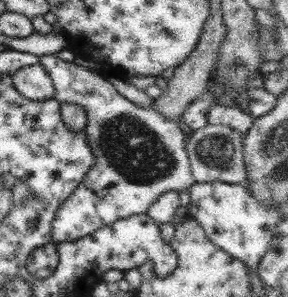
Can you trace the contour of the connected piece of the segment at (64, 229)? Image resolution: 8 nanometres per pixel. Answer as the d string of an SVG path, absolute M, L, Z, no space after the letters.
M55 54L39 57L38 65L49 74L55 100L59 103L79 105L85 110L83 131L85 131L88 146L94 157L91 169L54 213L50 231L53 244L77 241L94 231L110 226L114 221L146 214L148 207L162 193L168 191L179 193L196 182L191 175L184 148L187 133L179 123L165 120L153 106L141 108L129 102L116 92L113 85L109 84L106 79L73 62L61 61L55 57Z

